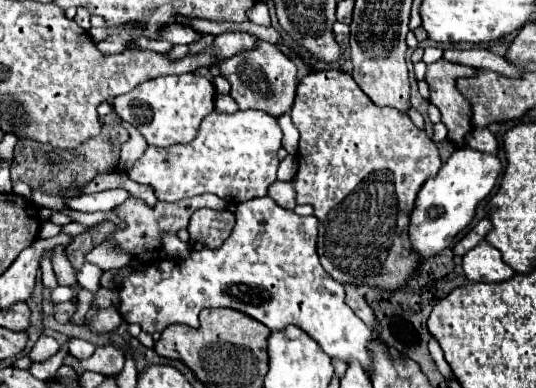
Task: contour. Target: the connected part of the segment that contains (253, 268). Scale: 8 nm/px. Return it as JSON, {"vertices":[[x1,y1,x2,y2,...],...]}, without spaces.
{"vertices":[[269,196,253,198,249,202,237,204,237,224,231,236,221,248,201,248,191,252,187,258,159,258,141,270,133,270,119,284,119,314,129,324,139,324,143,332,163,332,171,324,187,324,191,328,199,326,199,312,203,308,233,308,239,310,269,330,283,330,289,324,305,330,319,346,335,358,349,360,357,358,361,366,369,372,371,358,367,344,373,332,345,306,343,284,335,282,319,264,317,256,317,220,313,216,297,216,291,210,277,206]]}

